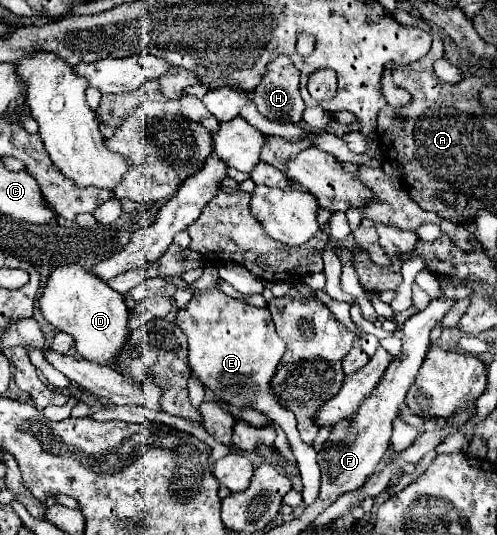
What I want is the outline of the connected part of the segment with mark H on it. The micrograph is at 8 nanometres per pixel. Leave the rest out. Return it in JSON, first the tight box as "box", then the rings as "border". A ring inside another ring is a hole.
{"box":[253,55,305,121],"border":[[[279,55],[267,65],[259,87],[253,91],[253,101],[269,121],[301,121],[305,103],[299,95],[299,69],[287,55]]]}

